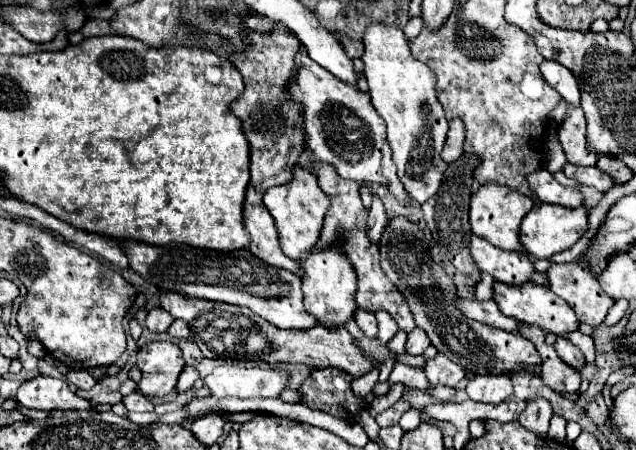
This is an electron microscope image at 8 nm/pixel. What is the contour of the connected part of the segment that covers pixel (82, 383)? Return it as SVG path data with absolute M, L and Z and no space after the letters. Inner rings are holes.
M71 369L69 373L67 373L67 379L77 387L77 389L83 389L83 391L89 391L89 389L93 389L95 387L95 379L85 371L85 369Z

